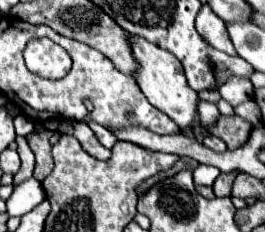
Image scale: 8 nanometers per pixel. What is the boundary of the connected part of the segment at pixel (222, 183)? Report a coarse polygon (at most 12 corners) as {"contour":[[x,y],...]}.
{"contour":[[239,172],[219,174],[213,184],[217,194],[231,194]]}

